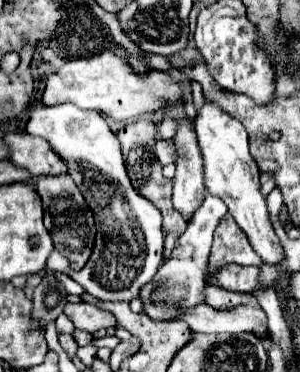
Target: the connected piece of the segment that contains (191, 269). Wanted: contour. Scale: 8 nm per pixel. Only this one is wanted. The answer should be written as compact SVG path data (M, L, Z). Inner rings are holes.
M206 195L198 213L194 213L186 231L180 235L172 255L158 267L152 281L140 289L140 301L144 305L144 313L152 321L178 319L180 313L204 303L204 289L208 287L206 273L208 273L208 255L210 255L210 247L212 247L212 235L214 235L218 221L226 213L228 213L228 209L220 197Z

